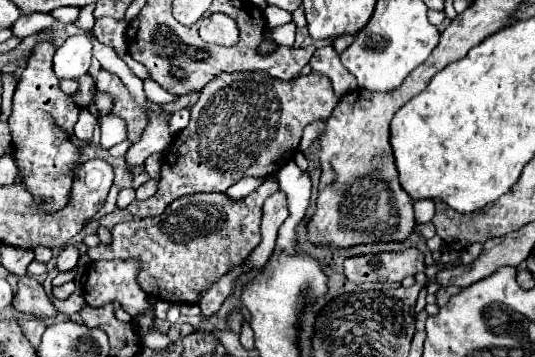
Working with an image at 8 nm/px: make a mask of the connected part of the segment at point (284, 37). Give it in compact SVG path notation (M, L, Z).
M285 23L285 25L279 25L279 27L273 27L271 29L271 37L275 43L279 45L287 45L287 47L293 47L293 41L295 41L295 23Z

